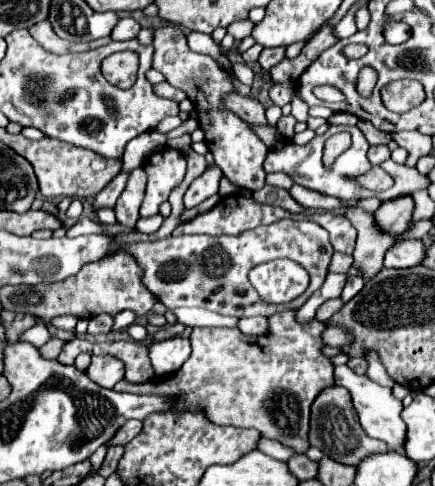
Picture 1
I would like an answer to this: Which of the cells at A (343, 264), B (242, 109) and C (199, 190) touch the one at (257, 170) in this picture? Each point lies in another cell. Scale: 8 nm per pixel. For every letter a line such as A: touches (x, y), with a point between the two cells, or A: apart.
A: apart
B: touches (232, 110)
C: touches (216, 163)

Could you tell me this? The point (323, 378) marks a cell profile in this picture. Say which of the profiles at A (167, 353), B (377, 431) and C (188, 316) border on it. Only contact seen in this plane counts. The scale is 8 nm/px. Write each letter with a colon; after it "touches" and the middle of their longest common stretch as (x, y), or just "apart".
A: touches (183, 363)
B: touches (333, 376)
C: touches (213, 326)

